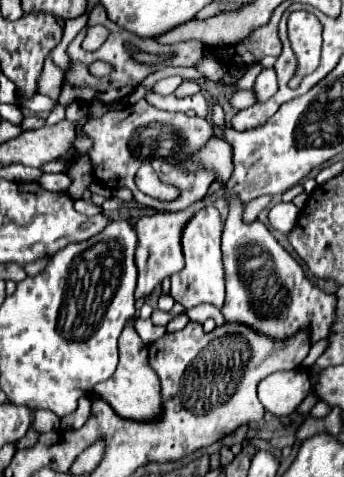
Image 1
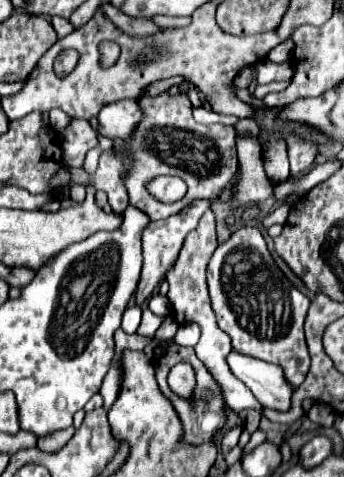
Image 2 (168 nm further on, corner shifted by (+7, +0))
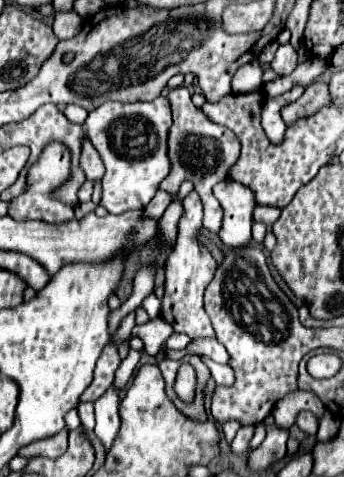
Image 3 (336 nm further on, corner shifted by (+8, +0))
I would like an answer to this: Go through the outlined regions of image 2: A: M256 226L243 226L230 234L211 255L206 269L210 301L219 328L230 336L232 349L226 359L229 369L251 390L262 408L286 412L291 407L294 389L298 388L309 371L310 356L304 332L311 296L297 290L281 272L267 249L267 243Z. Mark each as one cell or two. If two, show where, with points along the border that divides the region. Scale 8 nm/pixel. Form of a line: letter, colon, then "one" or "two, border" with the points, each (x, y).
A: two, border (233, 350), (278, 365), (293, 389)

